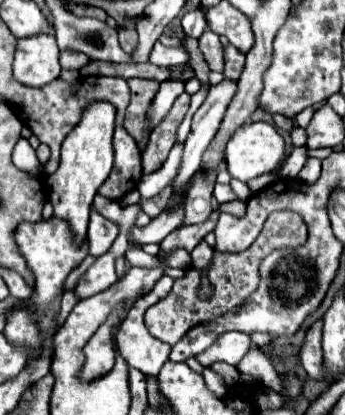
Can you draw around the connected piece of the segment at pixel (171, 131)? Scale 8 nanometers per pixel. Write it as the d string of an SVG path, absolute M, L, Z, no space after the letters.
M181 94L175 100L173 108L167 112L167 116L161 120L161 124L153 130L149 146L143 152L143 174L155 172L161 166L161 162L167 158L169 150L175 144L175 134L187 114L187 108L189 108L189 94Z

